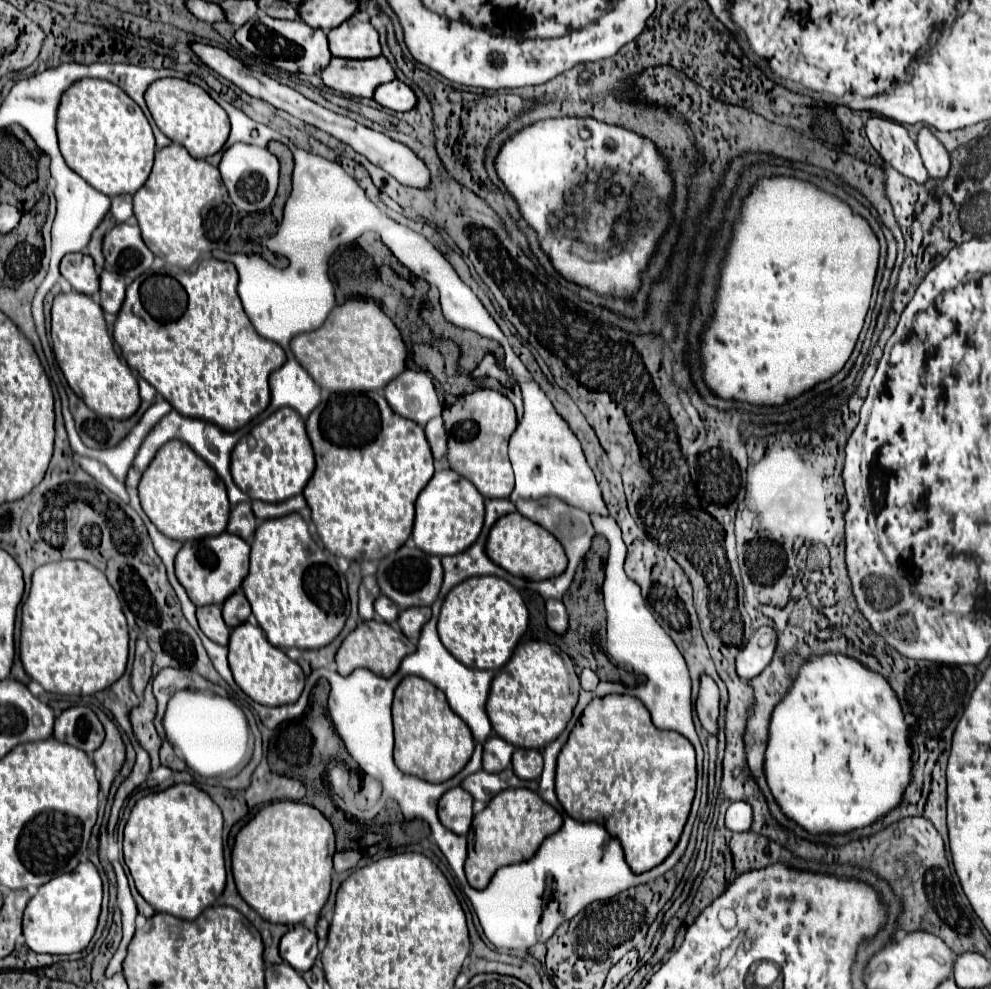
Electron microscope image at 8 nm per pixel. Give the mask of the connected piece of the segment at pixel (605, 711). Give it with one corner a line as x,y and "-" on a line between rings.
624,694
594,698
572,728
556,766
556,796
574,820
590,820
608,828
624,846
624,856
634,874
658,866
678,844
688,820
696,788
696,756
692,744
672,730
658,730
646,706

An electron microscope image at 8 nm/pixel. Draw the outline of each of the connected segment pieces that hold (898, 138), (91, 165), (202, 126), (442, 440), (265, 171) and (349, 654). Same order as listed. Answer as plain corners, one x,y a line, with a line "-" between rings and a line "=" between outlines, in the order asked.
872,116
866,122
866,134
870,144
886,164
920,184
926,182
928,172
922,164
922,158
918,156
916,142
902,124
888,118
=
100,78
74,82
60,98
56,114
60,152
78,176
106,196
134,194
154,162
154,134
140,106
116,84
=
162,78
150,84
144,98
160,132
166,134
172,142
184,146
190,156
206,158
210,154
216,154
224,146
230,132
228,116
222,106
214,102
200,86
180,78
=
434,418
424,426
428,444
432,448
432,454
436,460
444,460
444,452
446,452
446,434
444,434
444,424
442,418
=
234,144
224,152
218,170
238,210
258,212
272,204
276,196
276,188
278,188
278,160
266,148
252,146
252,144
=
366,620
358,624
342,642
342,646
336,652
336,664
338,664
338,674
346,676
356,668
368,668
378,676
392,676
398,670
398,664
402,662
404,656
412,654
416,648
414,644
394,626
380,622
380,620

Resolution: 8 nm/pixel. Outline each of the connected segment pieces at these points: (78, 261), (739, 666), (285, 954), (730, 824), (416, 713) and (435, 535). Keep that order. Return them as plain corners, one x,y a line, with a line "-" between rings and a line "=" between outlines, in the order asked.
86,252
66,254
60,262
60,274
72,284
76,292
92,296
98,292
98,274
94,270
94,260
=
772,628
756,630
736,658
736,674
742,680
752,680
754,676
758,676
770,664
770,656
774,654
774,644
776,636
=
298,924
288,930
280,940
280,956
296,970
306,972
312,968
318,956
318,936
316,932
308,930
306,926
=
732,802
726,814
726,828
730,832
746,832
750,830
752,808
746,802
=
406,676
394,690
392,702
394,718
394,762
410,776
418,776
426,782
444,782
458,774
474,752
474,738
470,728
460,716
456,716
442,690
418,676
=
440,470
432,476
416,500
416,518
412,540
422,552
436,556
452,556
466,550
480,534
484,522
484,498
478,490
454,470

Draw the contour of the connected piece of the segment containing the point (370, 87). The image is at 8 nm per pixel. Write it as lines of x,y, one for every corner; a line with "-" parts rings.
384,56
368,60
332,58
330,64
320,72
320,78
324,86
336,92
356,98
372,98
378,84
394,80
394,70

